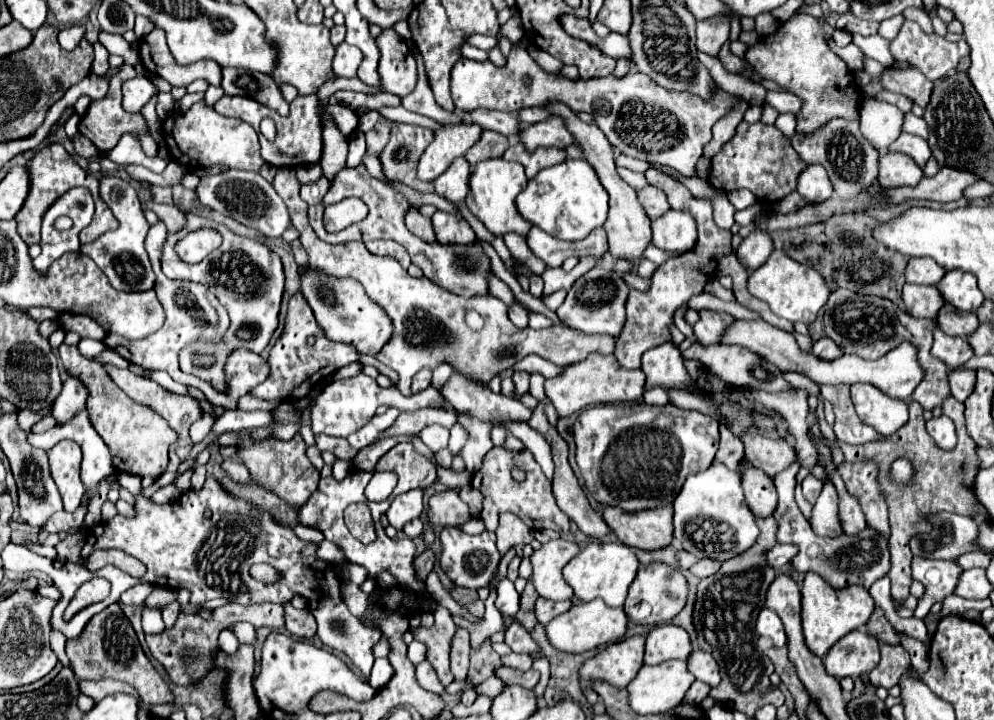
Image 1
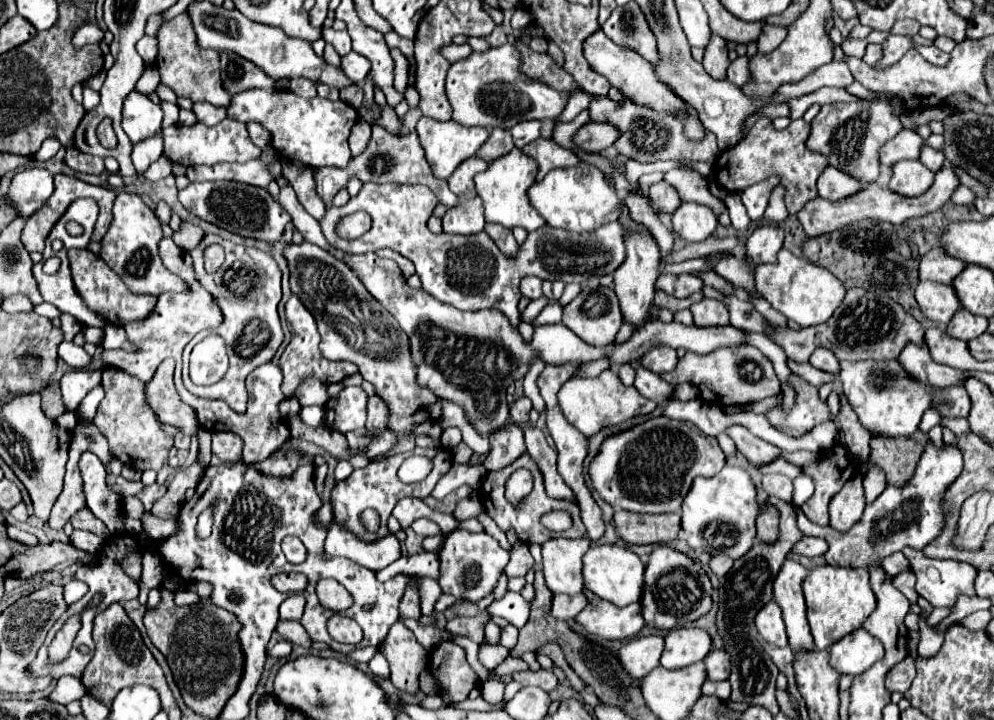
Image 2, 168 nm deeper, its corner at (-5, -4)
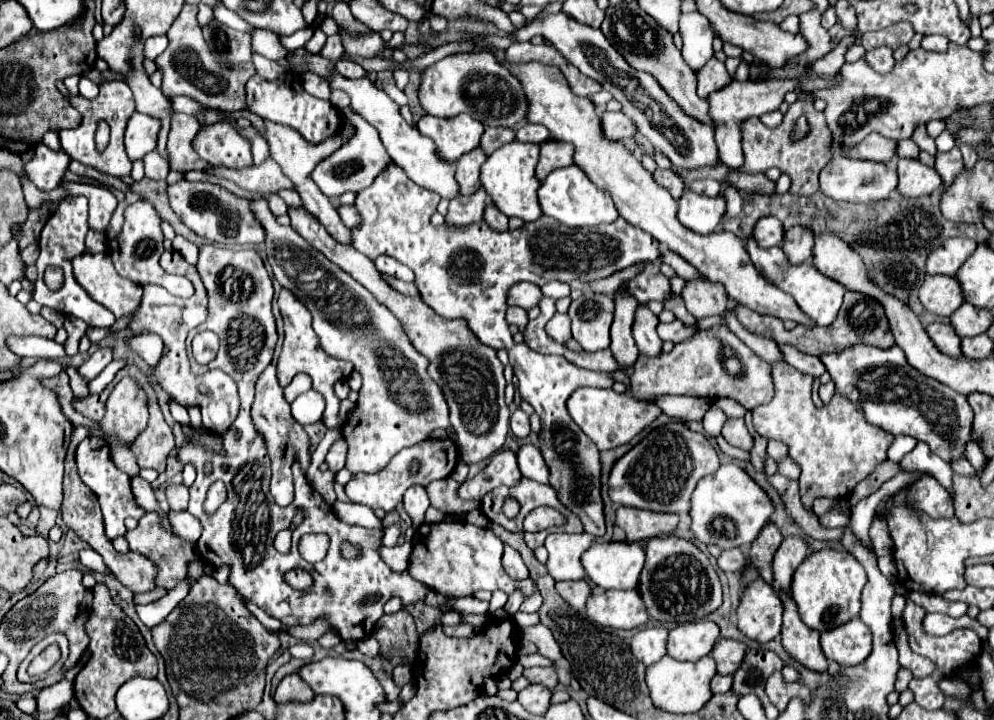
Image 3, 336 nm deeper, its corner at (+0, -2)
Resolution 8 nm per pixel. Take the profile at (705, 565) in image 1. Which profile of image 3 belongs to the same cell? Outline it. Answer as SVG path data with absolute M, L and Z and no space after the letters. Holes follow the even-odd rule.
M730 549L730 551L722 551L722 555L718 557L718 567L724 571L724 573L730 573L730 571L740 571L748 565L744 553L740 549Z

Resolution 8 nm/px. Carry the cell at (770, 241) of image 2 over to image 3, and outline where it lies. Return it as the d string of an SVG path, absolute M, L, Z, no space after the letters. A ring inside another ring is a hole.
M768 215L768 217L758 219L758 223L754 227L754 239L760 247L764 247L764 249L776 247L776 245L780 245L782 237L784 237L784 227L776 217Z

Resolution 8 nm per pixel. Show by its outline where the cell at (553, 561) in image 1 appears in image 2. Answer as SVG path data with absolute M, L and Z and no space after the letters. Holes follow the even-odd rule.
M551 539L543 543L543 575L551 593L577 595L583 591L581 557L591 547L591 539Z

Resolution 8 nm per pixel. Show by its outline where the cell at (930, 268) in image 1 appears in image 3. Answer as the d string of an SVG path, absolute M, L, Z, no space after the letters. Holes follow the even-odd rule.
M954 237L948 239L946 245L934 249L928 255L926 261L926 269L928 275L956 275L958 269L962 267L962 263L974 253L974 249L978 247L978 243L974 239L966 239L966 237Z

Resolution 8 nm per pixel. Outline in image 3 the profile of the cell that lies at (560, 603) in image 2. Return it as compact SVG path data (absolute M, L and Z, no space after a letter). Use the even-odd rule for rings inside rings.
M560 581L560 583L556 583L556 591L560 593L560 597L564 599L564 601L568 601L570 603L570 607L574 609L574 611L582 611L584 609L584 605L586 605L586 599L590 597L590 593L592 593L592 587L590 587L590 583L588 581Z

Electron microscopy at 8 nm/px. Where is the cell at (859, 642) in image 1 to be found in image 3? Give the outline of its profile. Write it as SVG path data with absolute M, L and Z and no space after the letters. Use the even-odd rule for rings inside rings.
M856 617L834 631L824 631L820 635L820 645L828 661L836 661L840 665L858 665L872 651L872 633Z

